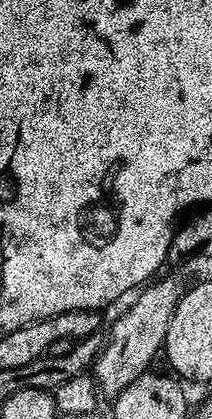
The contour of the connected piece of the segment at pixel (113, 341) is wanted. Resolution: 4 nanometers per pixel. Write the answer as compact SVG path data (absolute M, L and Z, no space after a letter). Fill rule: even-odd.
M161 278L150 281L136 295L137 299L118 316L113 327L107 330L107 341L104 350L91 367L91 373L97 379L102 395L112 400L132 384L139 380L152 366L153 357L162 353L167 336L167 324L171 324L171 316L179 304L183 293L183 285L177 278Z

